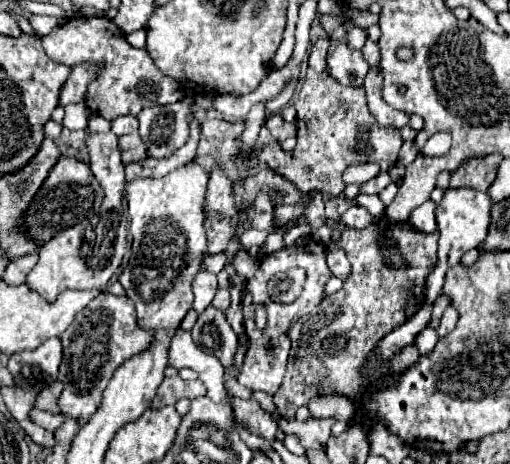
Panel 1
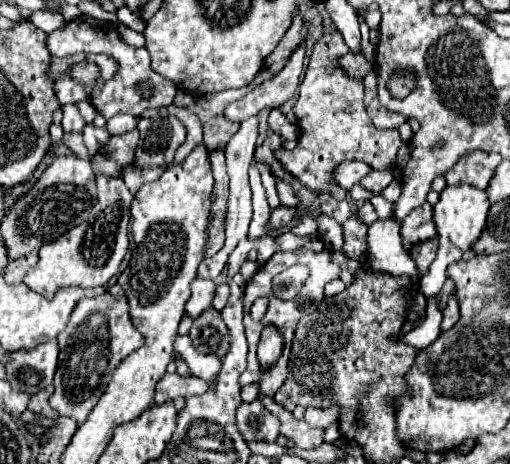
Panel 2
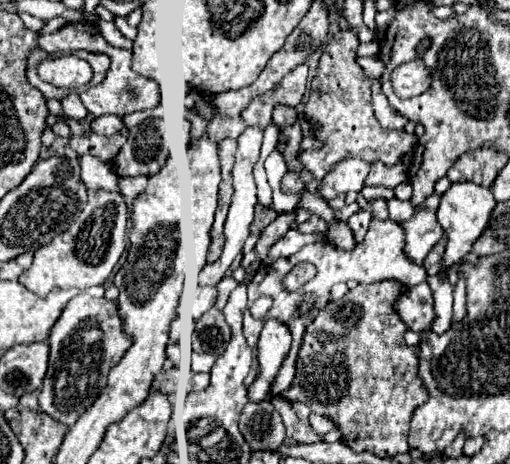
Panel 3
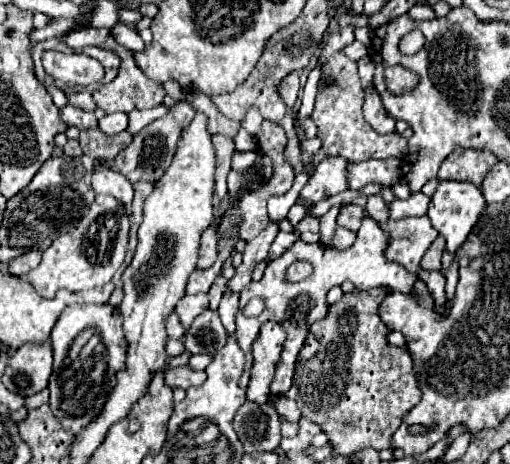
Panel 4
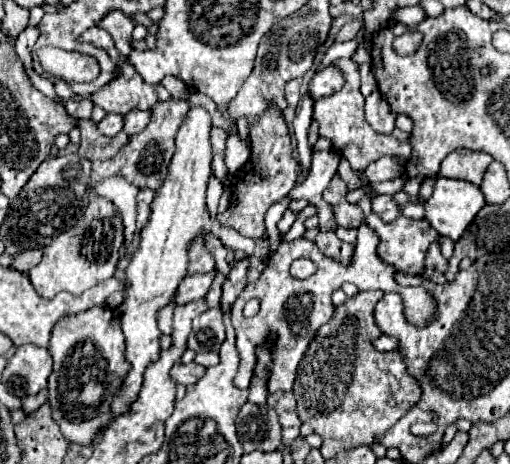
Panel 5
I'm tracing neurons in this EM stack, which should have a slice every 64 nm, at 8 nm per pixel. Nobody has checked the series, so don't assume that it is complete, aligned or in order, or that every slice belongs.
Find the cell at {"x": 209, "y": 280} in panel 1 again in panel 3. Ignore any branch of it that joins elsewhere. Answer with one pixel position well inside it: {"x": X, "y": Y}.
{"x": 204, "y": 299}

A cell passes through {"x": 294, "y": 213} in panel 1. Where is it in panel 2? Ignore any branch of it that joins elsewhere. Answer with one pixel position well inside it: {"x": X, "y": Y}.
{"x": 281, "y": 217}

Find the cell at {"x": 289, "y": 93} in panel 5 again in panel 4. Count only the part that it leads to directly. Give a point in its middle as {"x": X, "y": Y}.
{"x": 289, "y": 90}

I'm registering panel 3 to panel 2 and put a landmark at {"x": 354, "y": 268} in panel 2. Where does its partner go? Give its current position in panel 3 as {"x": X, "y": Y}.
{"x": 359, "y": 268}

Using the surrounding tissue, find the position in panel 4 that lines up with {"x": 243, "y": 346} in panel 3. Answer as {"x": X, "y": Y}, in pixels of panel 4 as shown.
{"x": 239, "y": 346}

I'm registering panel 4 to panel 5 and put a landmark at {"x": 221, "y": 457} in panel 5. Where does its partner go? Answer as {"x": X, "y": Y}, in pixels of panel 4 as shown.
{"x": 221, "y": 457}

